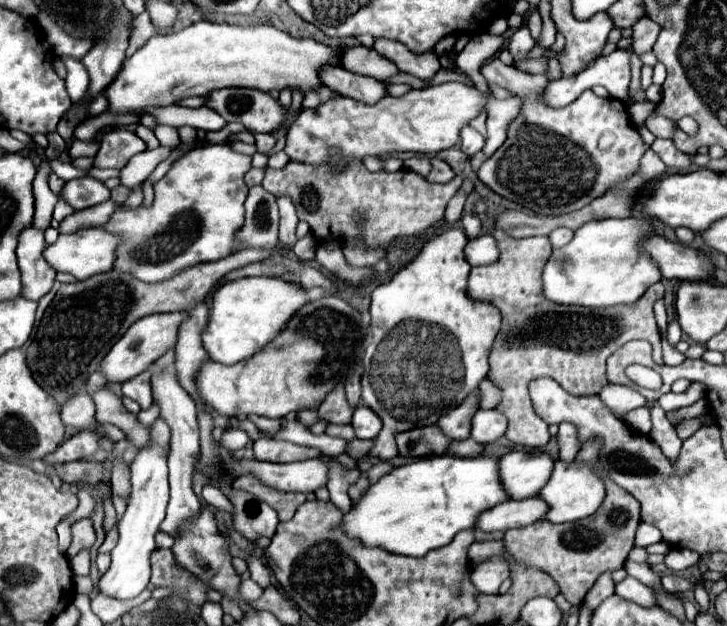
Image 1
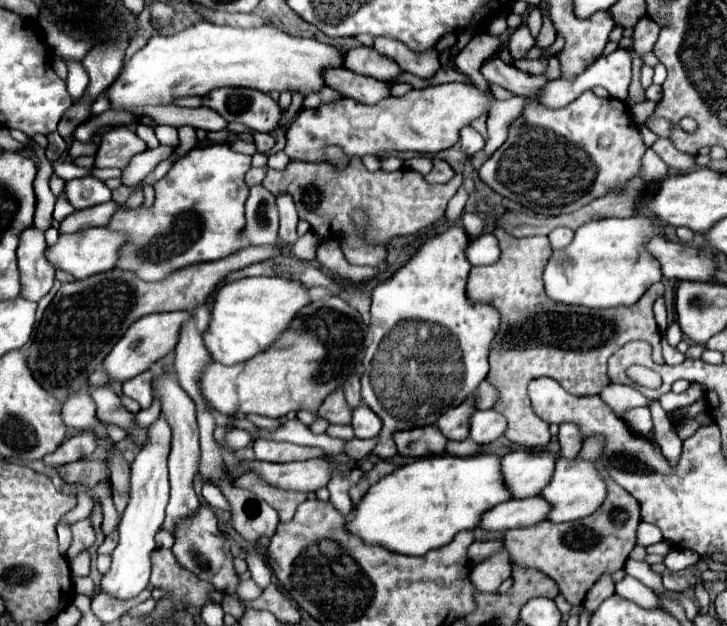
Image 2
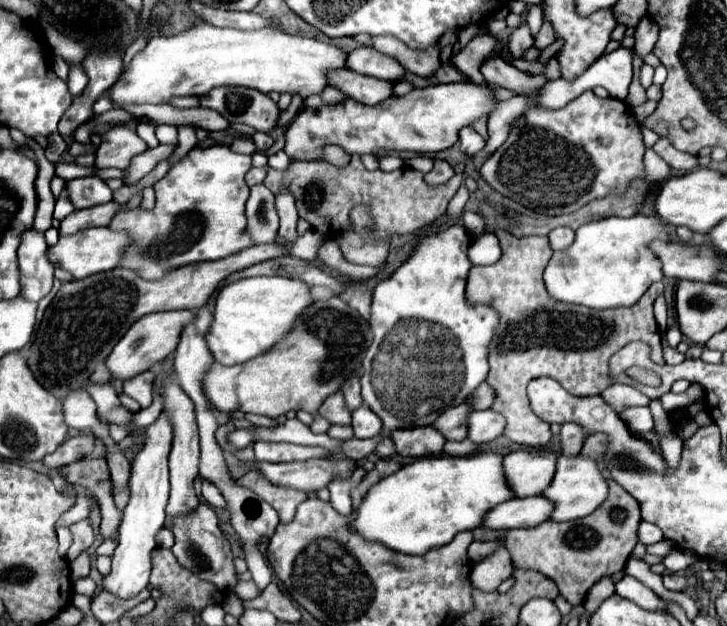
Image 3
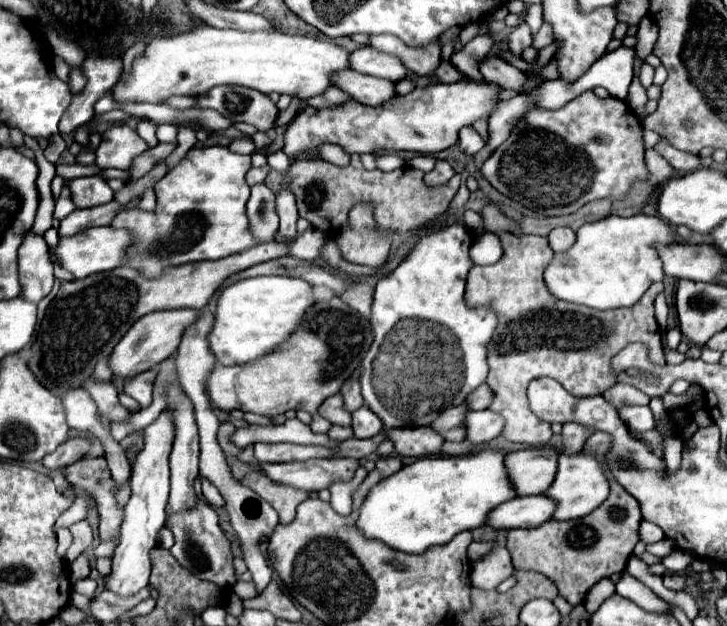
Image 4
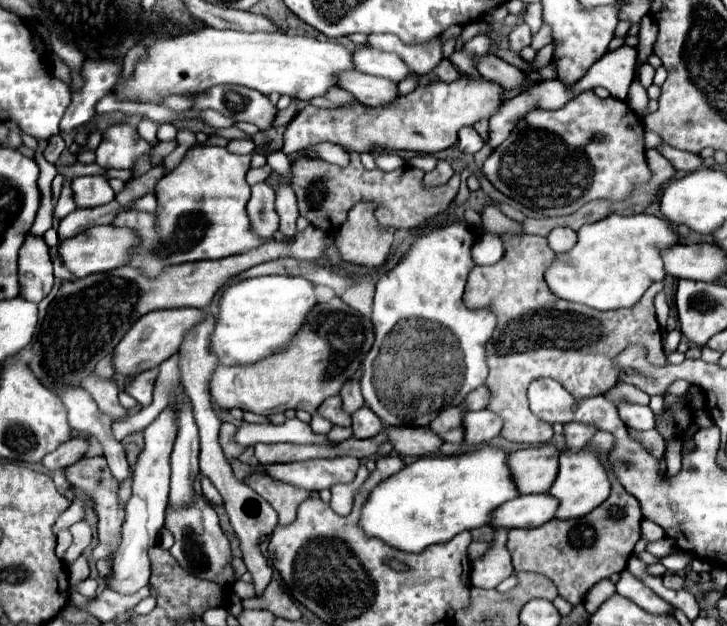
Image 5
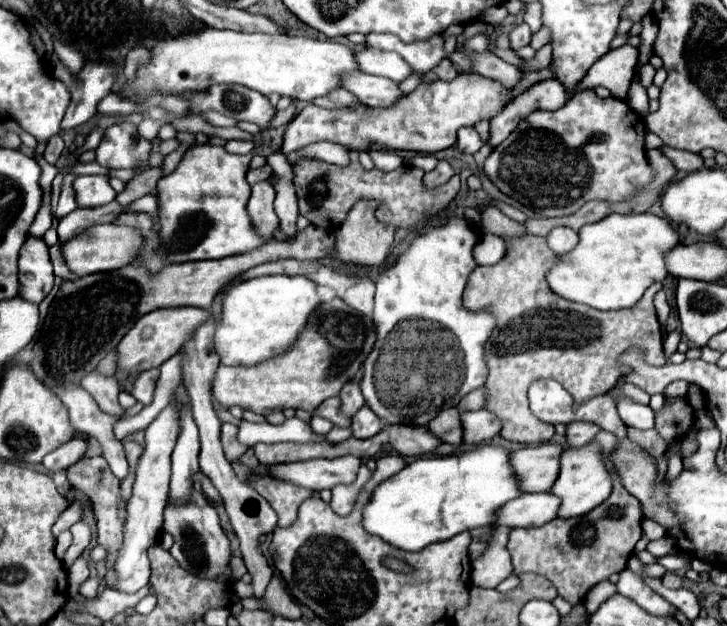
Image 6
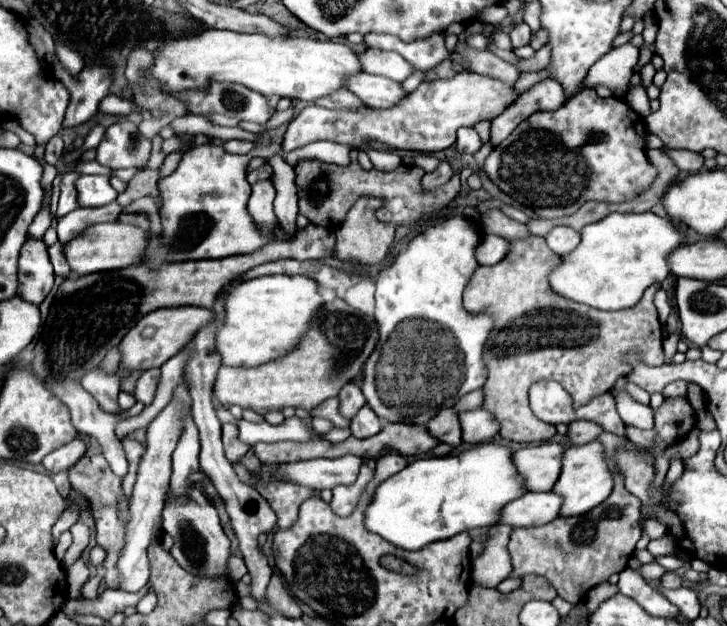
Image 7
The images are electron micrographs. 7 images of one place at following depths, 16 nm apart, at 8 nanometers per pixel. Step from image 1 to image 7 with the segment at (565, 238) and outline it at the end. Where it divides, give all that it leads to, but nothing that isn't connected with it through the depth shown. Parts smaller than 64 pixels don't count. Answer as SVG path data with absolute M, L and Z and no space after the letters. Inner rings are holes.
M556 226L548 232L546 242L558 256L564 256L576 248L576 244L580 242L580 234L568 226Z

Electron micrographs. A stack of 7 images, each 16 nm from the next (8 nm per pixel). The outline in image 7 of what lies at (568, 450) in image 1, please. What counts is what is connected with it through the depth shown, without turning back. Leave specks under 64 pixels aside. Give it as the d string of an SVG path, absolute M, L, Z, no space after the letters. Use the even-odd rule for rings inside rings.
M578 420L578 422L568 424L568 434L566 436L568 436L570 446L582 446L582 444L592 442L600 432L602 432L602 428L596 422Z

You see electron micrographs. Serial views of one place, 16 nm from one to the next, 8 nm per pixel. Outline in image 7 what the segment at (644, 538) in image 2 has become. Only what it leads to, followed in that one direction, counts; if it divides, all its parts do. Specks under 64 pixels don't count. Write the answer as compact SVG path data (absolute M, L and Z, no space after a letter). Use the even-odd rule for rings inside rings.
M648 518L648 520L644 522L644 532L648 534L648 538L650 538L650 540L656 540L656 538L664 536L666 528L664 528L664 526L662 526L658 520L652 520L652 518Z

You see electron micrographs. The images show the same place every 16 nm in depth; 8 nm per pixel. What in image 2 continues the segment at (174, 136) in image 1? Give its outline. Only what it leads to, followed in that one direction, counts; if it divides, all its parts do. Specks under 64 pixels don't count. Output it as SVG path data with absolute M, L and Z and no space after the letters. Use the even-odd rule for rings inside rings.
M157 125L155 127L155 135L161 145L176 148L179 145L178 129L168 125Z

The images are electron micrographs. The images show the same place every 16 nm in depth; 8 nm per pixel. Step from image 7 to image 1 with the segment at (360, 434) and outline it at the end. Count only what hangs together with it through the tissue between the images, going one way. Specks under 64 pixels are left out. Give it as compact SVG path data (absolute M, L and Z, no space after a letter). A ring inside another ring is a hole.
M358 406L352 418L352 426L356 430L356 436L362 440L372 440L378 436L382 430L382 420L368 408L368 406Z

